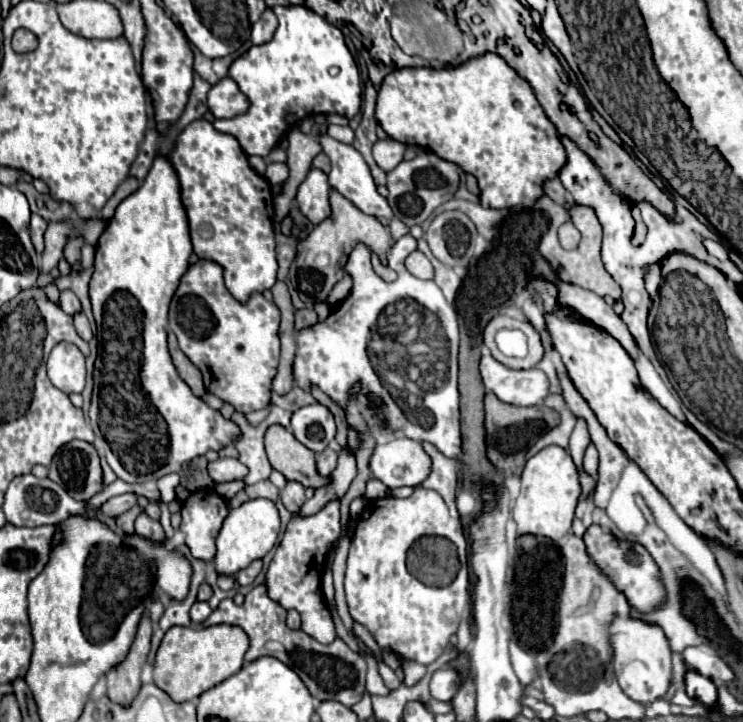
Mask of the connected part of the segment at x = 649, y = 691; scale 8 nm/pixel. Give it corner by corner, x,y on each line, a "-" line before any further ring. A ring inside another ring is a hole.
615,615
607,623
609,641
613,647
613,671
621,689
639,703
647,703
665,695
671,683
671,647
663,629
655,623

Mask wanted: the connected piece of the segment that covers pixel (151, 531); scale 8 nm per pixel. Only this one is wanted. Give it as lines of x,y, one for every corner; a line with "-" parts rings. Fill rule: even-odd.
141,513
135,521
135,533
143,539
151,539
155,545
163,545
163,539
165,539
165,533
163,533
163,527
159,521
147,517
145,513

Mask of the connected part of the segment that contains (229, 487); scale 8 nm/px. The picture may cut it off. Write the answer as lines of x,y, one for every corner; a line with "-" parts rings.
231,481
231,483
221,483
219,487
217,487
217,493
221,495
221,497
225,497
225,499
231,499
237,491
241,491
245,487
245,483
243,481

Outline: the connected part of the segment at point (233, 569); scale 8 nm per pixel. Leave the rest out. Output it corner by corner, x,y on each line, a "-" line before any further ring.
253,499
237,509
231,509
217,537
217,555
213,559
215,571
227,577
237,575
251,561
265,557
275,547
277,535
279,535
279,513
275,509
275,503
265,499

